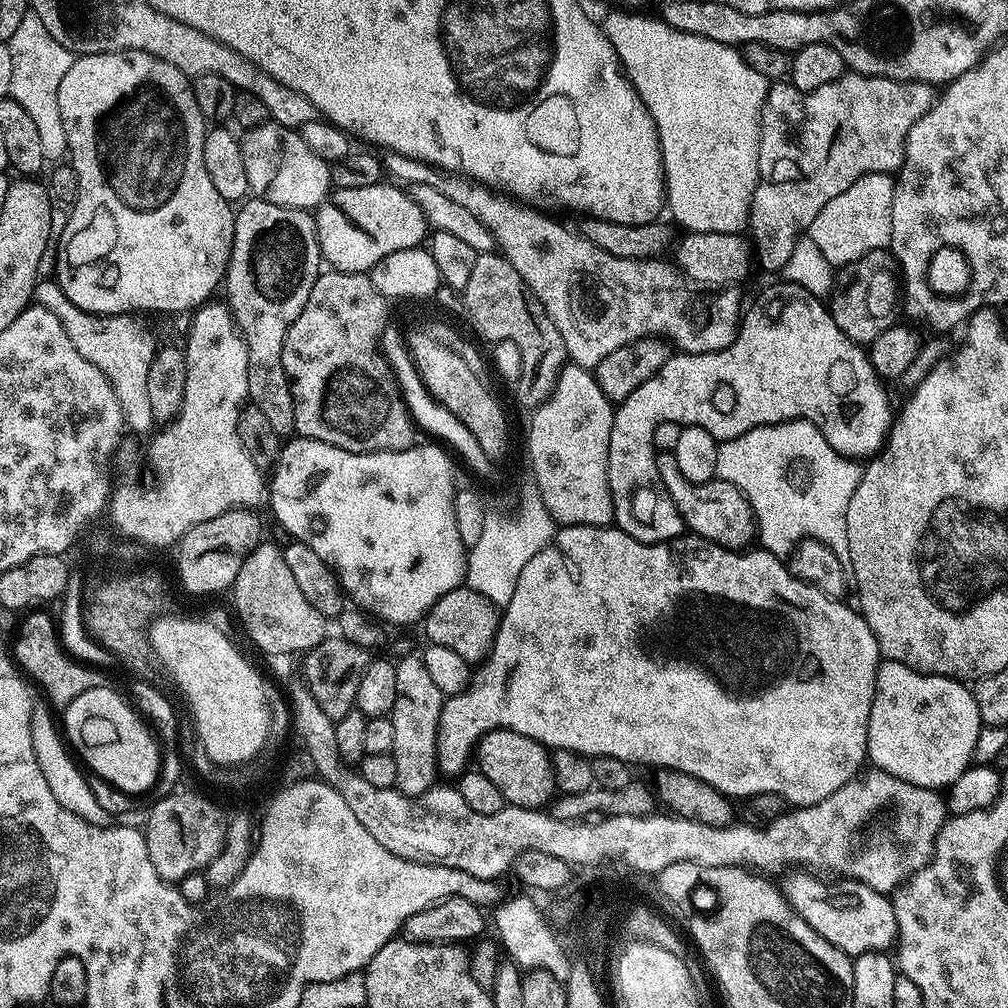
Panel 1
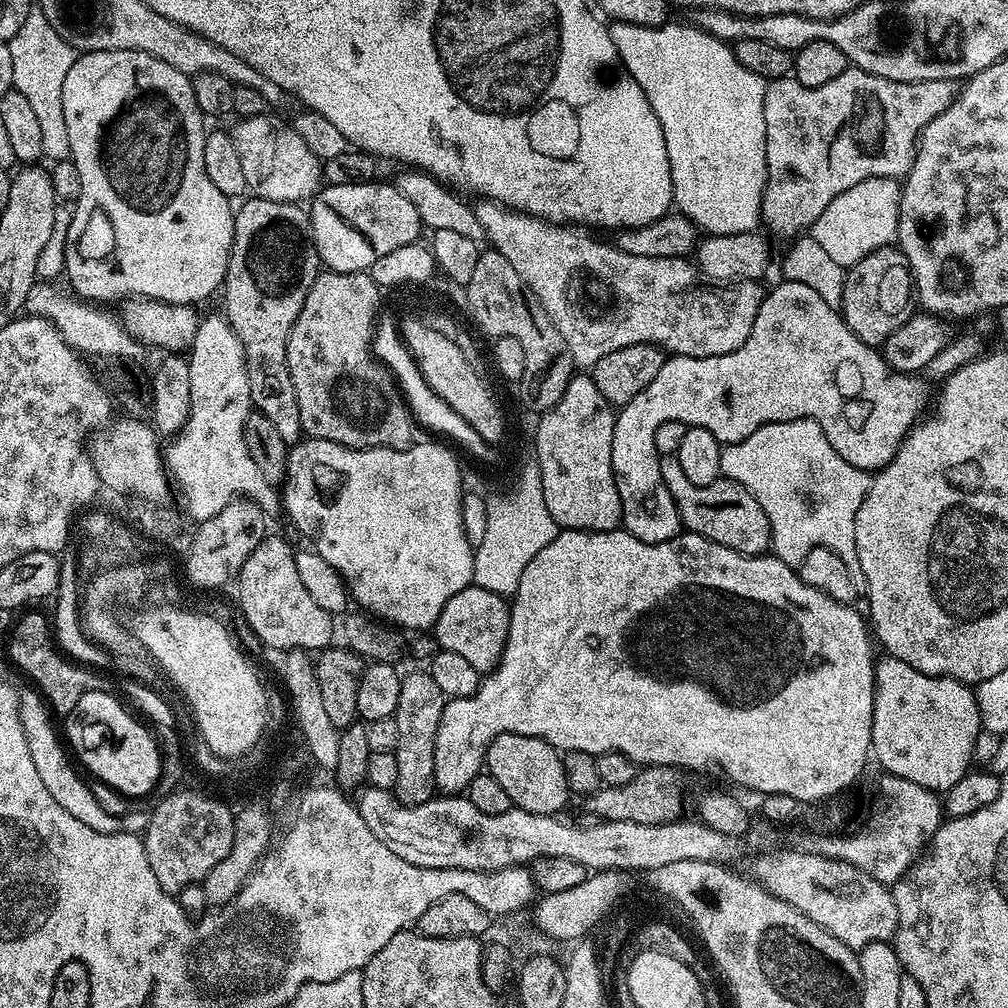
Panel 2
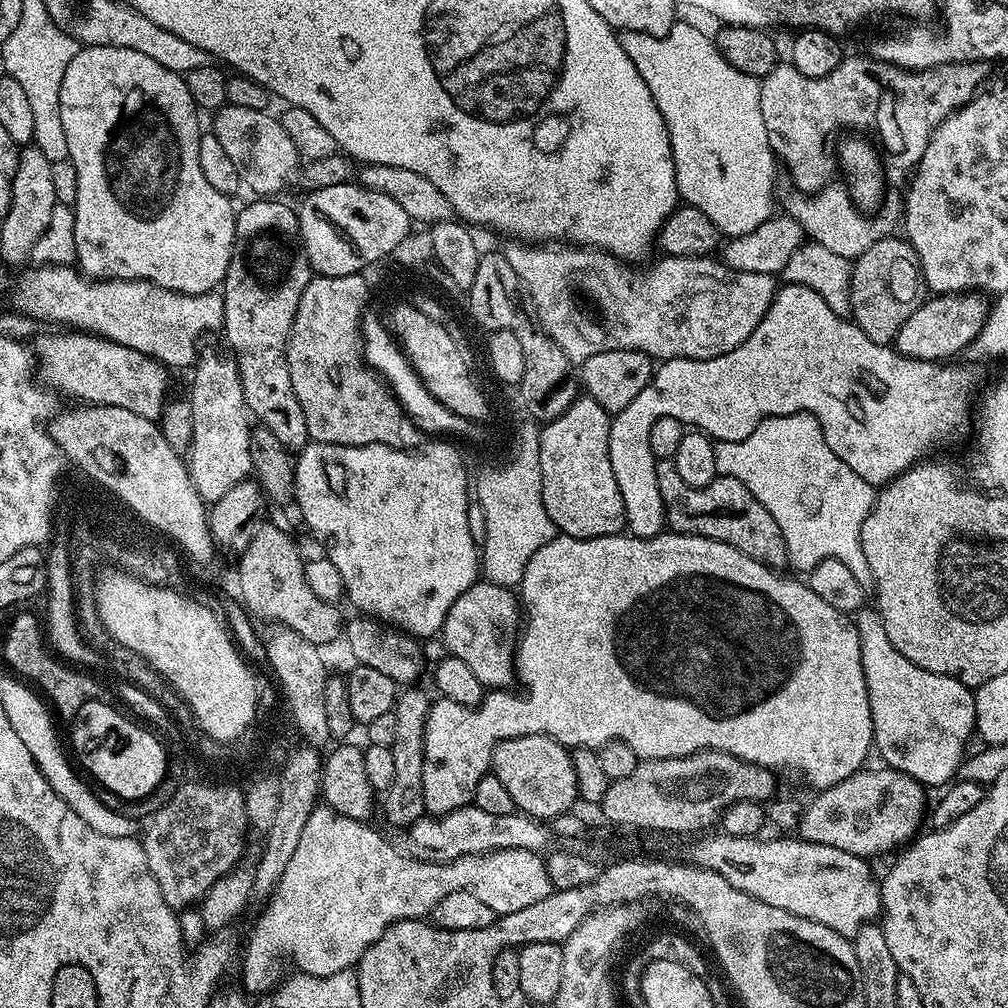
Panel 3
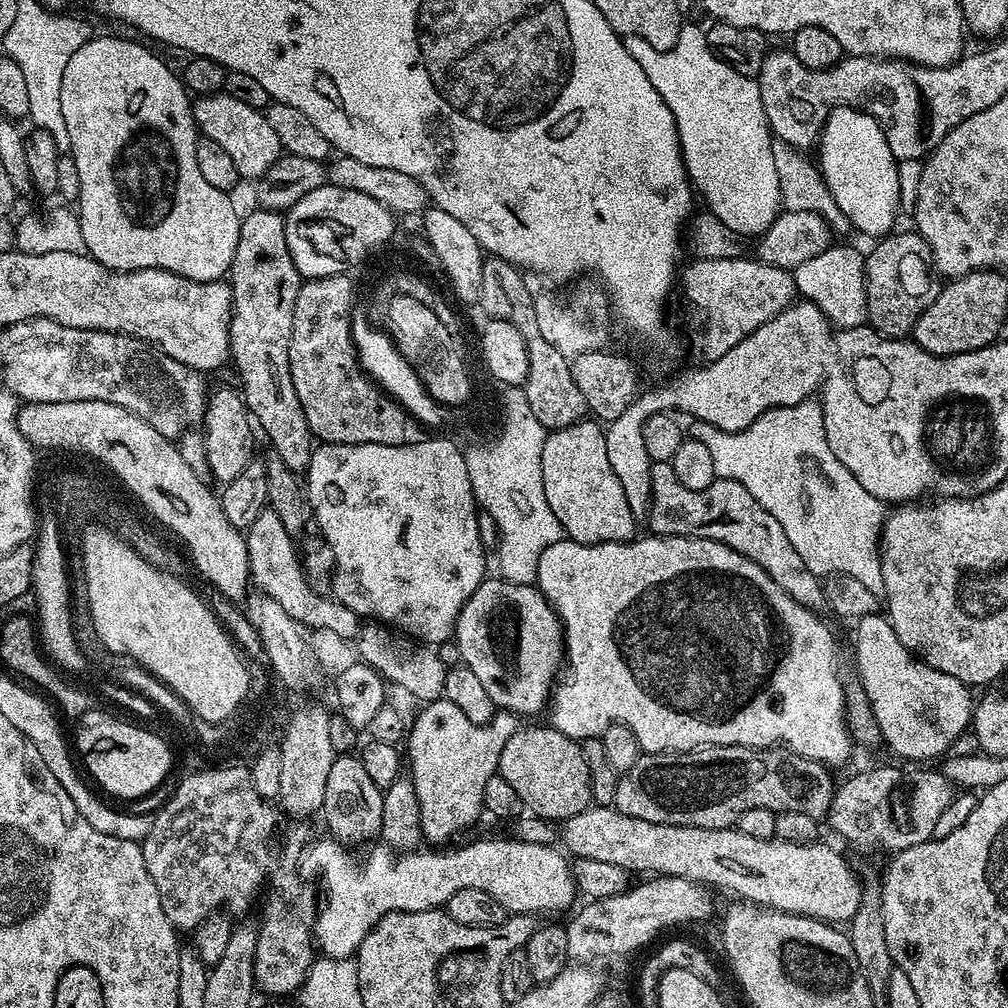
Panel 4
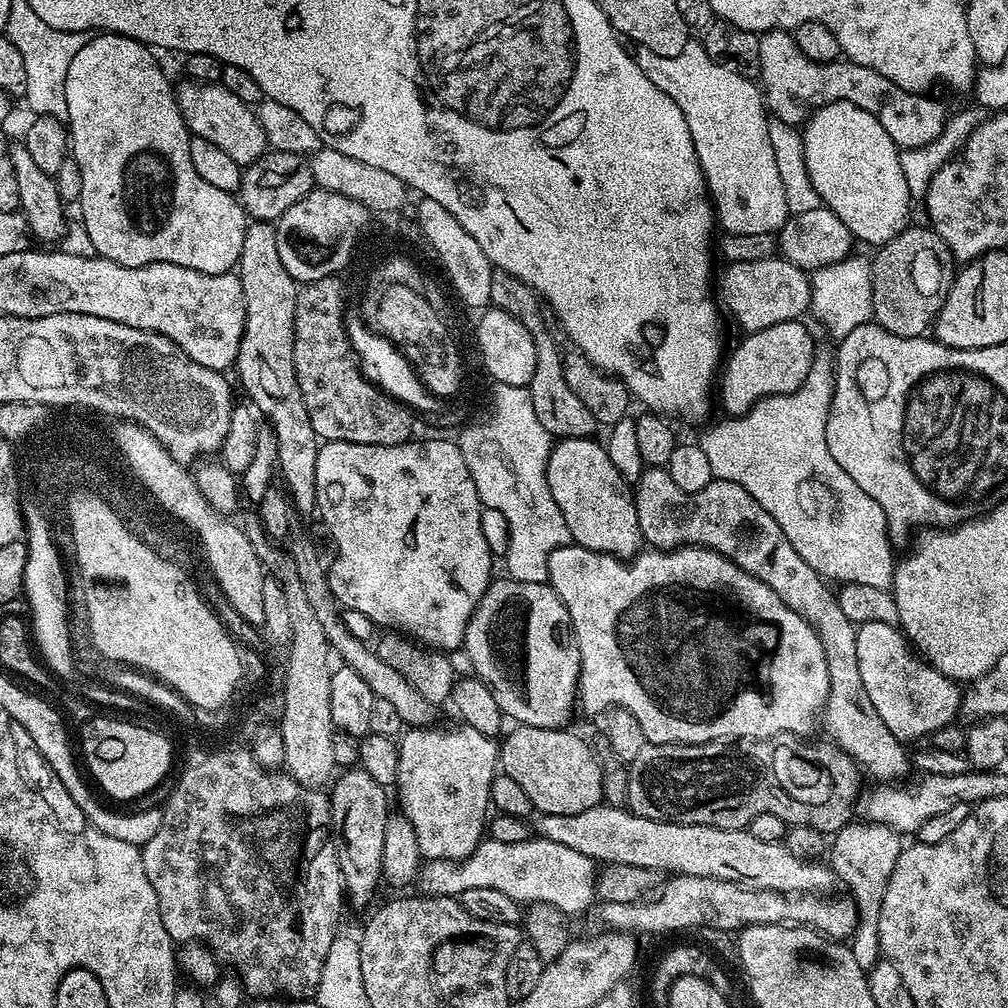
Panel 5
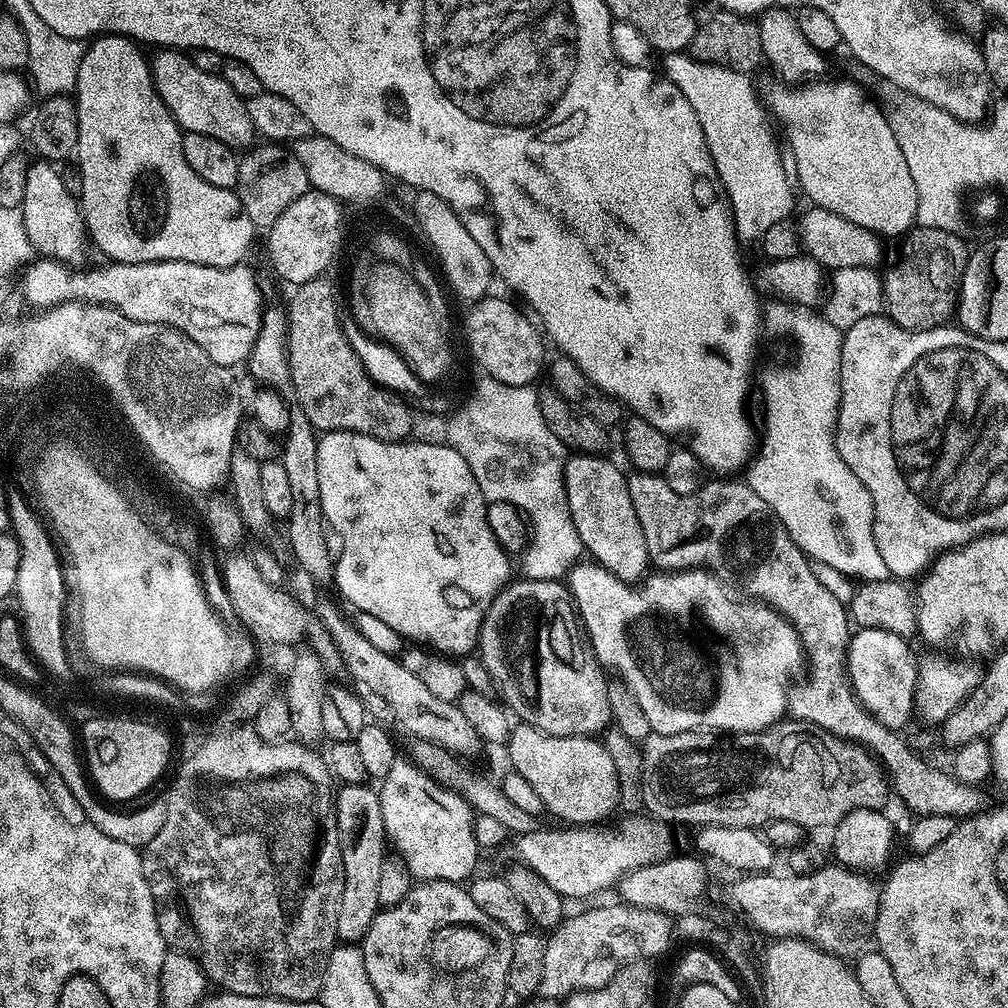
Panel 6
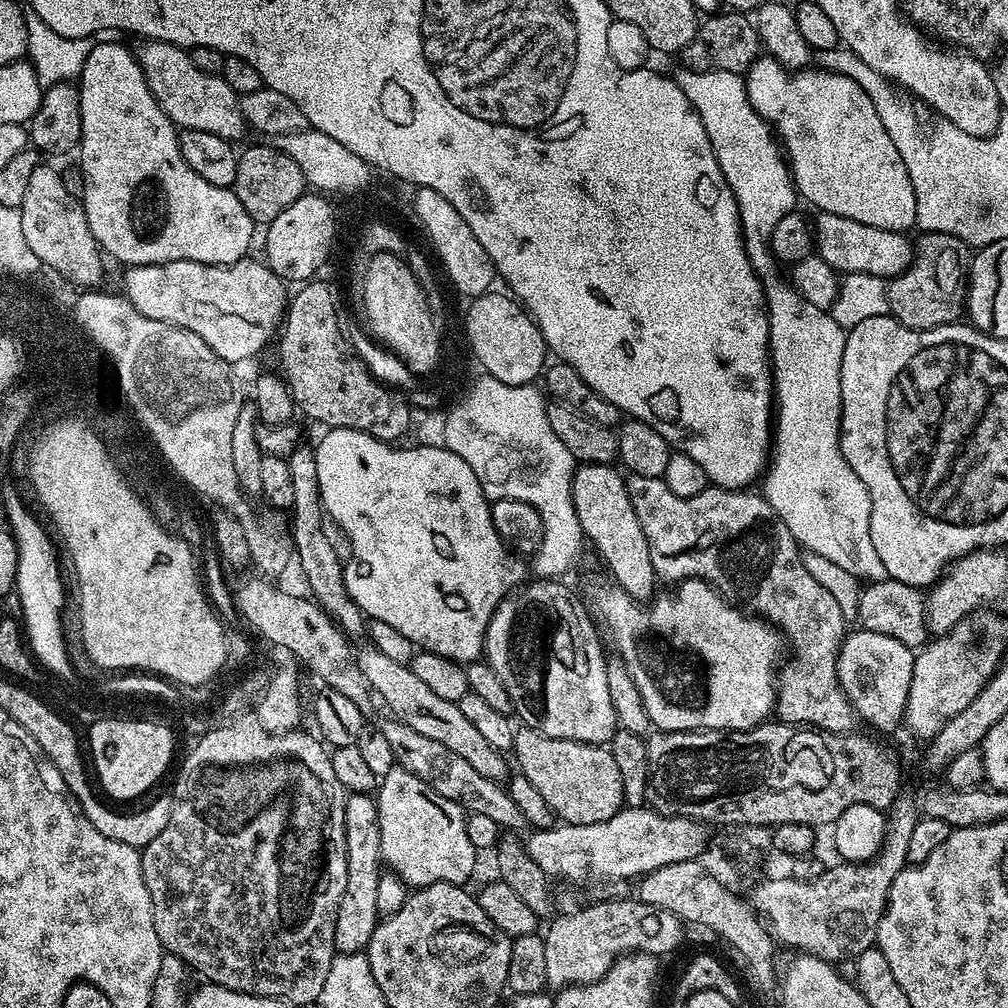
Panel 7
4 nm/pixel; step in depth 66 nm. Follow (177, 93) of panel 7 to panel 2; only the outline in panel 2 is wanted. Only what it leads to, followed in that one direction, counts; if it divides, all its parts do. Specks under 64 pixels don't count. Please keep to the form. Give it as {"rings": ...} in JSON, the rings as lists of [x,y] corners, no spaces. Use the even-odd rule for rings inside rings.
{"rings":[[[271,114],[245,116],[239,123],[236,129],[231,129],[230,135],[242,162],[247,191],[255,199],[270,202],[311,201],[322,187],[322,162],[312,153],[310,146],[298,138],[291,126],[279,124]]]}

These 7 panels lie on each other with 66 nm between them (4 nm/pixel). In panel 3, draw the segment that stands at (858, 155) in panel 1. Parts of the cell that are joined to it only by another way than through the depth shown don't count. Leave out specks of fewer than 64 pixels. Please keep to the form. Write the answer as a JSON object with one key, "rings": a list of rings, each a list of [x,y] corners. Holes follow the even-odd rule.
{"rings":[[[849,55],[838,65],[834,70],[830,70],[830,74],[826,74],[822,78],[806,78],[806,74],[798,74],[798,70],[794,70],[794,66],[790,62],[777,63],[774,70],[770,70],[770,74],[766,74],[760,80],[760,105],[762,106],[762,122],[766,122],[766,138],[770,138],[770,146],[772,147],[772,154],[777,161],[788,171],[788,176],[793,180],[791,182],[794,188],[805,194],[815,194],[827,188],[833,183],[832,175],[837,175],[838,172],[838,137],[843,128],[852,128],[848,130],[860,130],[856,128],[865,128],[868,132],[873,132],[874,135],[880,139],[879,147],[885,148],[888,153],[883,153],[882,164],[885,169],[897,168],[898,171],[907,173],[909,170],[915,169],[916,165],[920,163],[922,154],[926,154],[926,146],[930,142],[930,138],[938,130],[938,126],[950,114],[954,114],[958,109],[966,106],[971,100],[976,98],[977,92],[985,87],[988,76],[989,65],[984,62],[973,62],[971,64],[943,64],[938,68],[927,68],[921,72],[914,72],[906,68],[896,68],[892,64],[886,64],[882,60],[874,60],[867,55],[861,56]]]}

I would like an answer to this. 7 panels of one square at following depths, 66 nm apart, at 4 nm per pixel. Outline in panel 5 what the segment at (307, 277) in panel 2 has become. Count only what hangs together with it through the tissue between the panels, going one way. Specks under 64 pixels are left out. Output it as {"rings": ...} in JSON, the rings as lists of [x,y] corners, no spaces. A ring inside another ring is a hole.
{"rings":[[[249,223],[242,238],[238,275],[246,302],[246,322],[234,372],[240,375],[245,394],[256,403],[255,411],[268,419],[267,427],[274,438],[278,438],[276,467],[279,479],[284,479],[291,507],[299,515],[300,512],[304,516],[311,512],[313,515],[317,511],[316,479],[321,441],[314,426],[310,426],[310,414],[306,414],[306,402],[302,402],[302,390],[298,390],[298,378],[294,374],[294,306],[298,284],[286,266],[282,266],[275,223]]]}

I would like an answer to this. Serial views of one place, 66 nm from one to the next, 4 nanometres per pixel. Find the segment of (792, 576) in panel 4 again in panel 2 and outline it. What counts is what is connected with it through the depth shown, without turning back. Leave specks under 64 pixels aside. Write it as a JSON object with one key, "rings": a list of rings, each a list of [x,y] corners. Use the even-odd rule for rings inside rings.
{"rings":[[[721,478],[710,482],[710,486],[692,488],[688,500],[680,500],[681,525],[689,532],[705,536],[744,556],[762,556],[769,551],[772,531],[764,511],[744,487],[734,481]]]}

